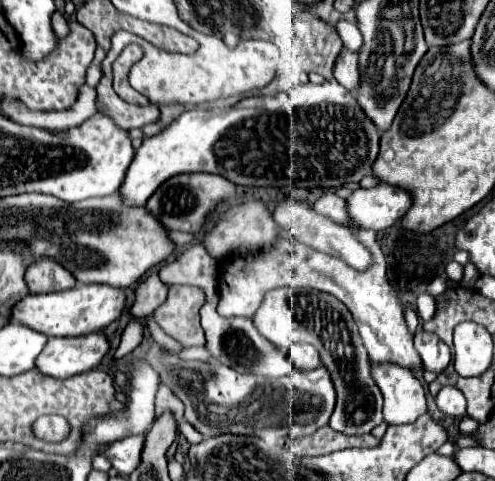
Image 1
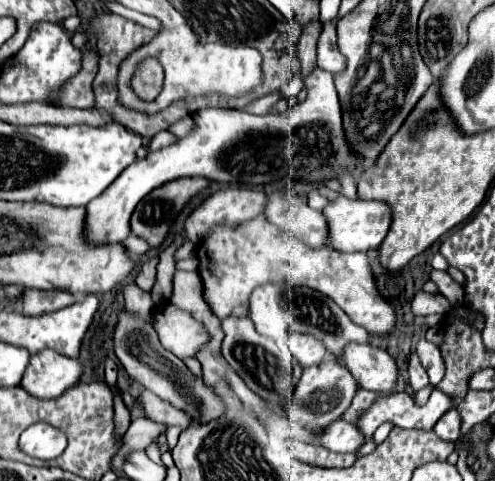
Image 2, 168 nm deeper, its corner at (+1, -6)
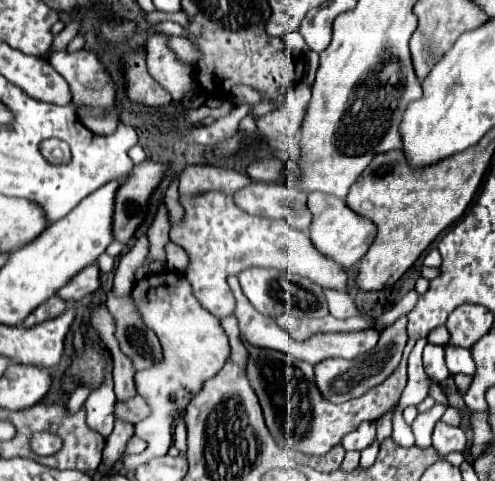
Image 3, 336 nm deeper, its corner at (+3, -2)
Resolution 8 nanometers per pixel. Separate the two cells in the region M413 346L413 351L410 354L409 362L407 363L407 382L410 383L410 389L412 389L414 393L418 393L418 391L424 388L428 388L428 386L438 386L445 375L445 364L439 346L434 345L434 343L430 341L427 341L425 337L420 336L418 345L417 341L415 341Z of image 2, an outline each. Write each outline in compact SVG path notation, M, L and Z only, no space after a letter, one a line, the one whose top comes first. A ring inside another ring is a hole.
M420 336L420 341L415 341L413 350L420 358L422 367L424 367L431 386L436 387L442 381L445 375L444 358L440 351L439 346L427 341L423 336Z
M414 350L411 352L409 362L407 364L407 382L410 383L410 389L412 389L414 393L418 393L418 391L420 391L421 389L431 386L428 375L424 367L422 367L422 362L420 361L420 358L418 358L418 355L416 355Z

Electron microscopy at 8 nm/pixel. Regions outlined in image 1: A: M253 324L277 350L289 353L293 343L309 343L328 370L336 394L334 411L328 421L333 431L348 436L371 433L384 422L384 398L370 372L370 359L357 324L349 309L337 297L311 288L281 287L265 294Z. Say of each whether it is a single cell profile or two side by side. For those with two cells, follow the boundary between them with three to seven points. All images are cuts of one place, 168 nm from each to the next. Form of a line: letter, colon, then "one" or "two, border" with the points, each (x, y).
A: one

